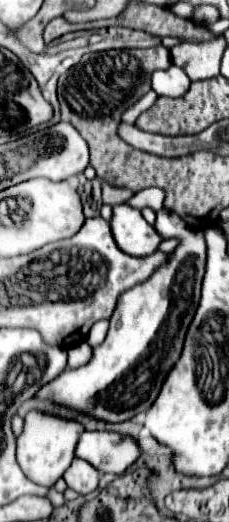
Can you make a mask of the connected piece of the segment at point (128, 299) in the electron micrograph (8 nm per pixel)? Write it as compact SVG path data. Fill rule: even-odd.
M165 208L157 212L155 230L163 238L181 240L171 260L145 284L127 290L119 298L109 320L109 334L103 344L93 348L91 360L77 370L65 370L57 380L45 384L37 392L39 400L49 400L103 422L131 420L137 416L139 404L141 412L151 408L167 374L181 358L187 330L201 300L201 280L205 272L205 240L201 230L191 230L179 216Z

